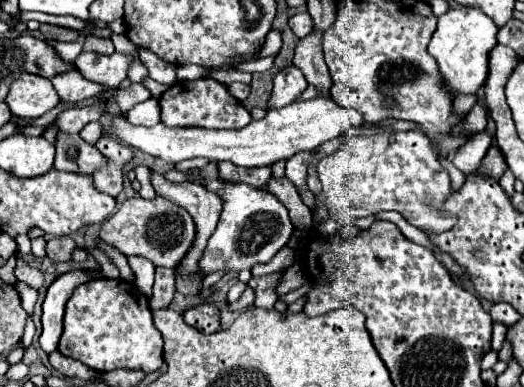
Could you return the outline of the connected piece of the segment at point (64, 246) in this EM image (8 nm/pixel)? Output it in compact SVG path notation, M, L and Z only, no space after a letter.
M53 237L47 241L47 257L56 263L69 261L75 247L77 245L71 237Z

